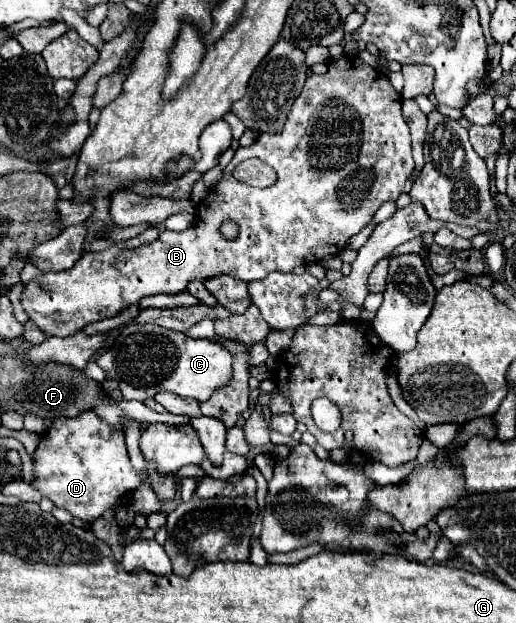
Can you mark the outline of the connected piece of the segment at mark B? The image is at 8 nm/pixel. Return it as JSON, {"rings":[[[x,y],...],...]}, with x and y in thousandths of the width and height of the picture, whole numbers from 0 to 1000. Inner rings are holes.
{"rings":[[[661,91],[653,98],[638,98],[638,114],[630,120],[599,120],[595,130],[591,130],[591,140],[583,146],[583,152],[572,159],[568,172],[564,172],[564,181],[552,194],[552,204],[545,213],[537,217],[502,217],[502,223],[483,233],[483,236],[463,236],[455,242],[455,252],[448,255],[448,262],[436,268],[432,274],[432,284],[428,291],[405,303],[401,316],[390,323],[390,352],[382,352],[382,358],[374,364],[366,364],[362,371],[355,374],[331,374],[331,371],[316,371],[300,390],[289,390],[289,393],[273,393],[266,400],[234,400],[227,393],[215,393],[211,400],[203,403],[192,403],[192,406],[165,406],[141,432],[134,435],[118,435],[118,438],[87,438],[79,445],[72,445],[68,451],[56,451],[45,474],[41,474],[41,486],[45,486],[45,496],[48,502],[56,506],[60,515],[68,515],[68,522],[87,535],[87,538],[110,538],[110,541],[130,541],[130,538],[141,538],[149,535],[157,525],[180,518],[180,515],[192,515],[192,512],[203,512],[203,509],[223,509],[231,506],[238,496],[246,496],[250,490],[262,490],[269,480],[285,477],[285,474],[300,474],[300,470],[324,470],[324,474],[339,474],[339,470],[351,470],[359,467],[359,461],[370,454],[370,451],[401,451],[401,448],[413,448],[413,445],[424,445],[424,441],[448,441],[448,445],[459,445],[467,451],[506,451],[514,448],[521,438],[529,435],[541,435],[541,438],[564,438],[572,429],[579,425],[603,425],[603,422],[614,422],[622,419],[626,413],[634,409],[657,409],[672,390],[676,390],[676,380],[696,374],[727,345],[727,339],[746,326],[746,323],[758,323],[758,319],[769,319],[777,310],[781,310],[781,294],[785,287],[800,278],[804,265],[800,265],[800,252],[797,252],[797,220],[793,220],[793,207],[789,207],[789,197],[777,185],[777,152],[762,143],[762,136],[754,133],[754,127],[746,124],[746,117],[707,104],[696,91]],[[483,252],[498,252],[506,258],[514,258],[517,265],[525,265],[537,278],[537,294],[529,300],[517,300],[517,303],[490,303],[475,294],[463,294],[448,274],[471,258],[471,255],[483,255]],[[436,355],[452,355],[463,368],[463,377],[455,384],[436,384],[432,374],[428,374],[428,361]]]}

